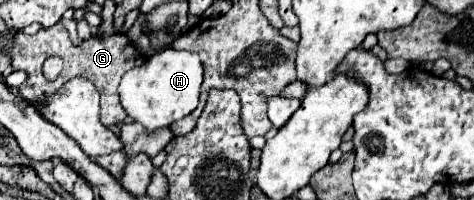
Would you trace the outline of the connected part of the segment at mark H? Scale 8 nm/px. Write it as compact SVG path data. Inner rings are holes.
M174 48L150 56L142 66L128 70L118 86L120 104L126 114L140 122L146 130L158 130L188 116L198 106L202 84L202 62L194 52L178 52Z

